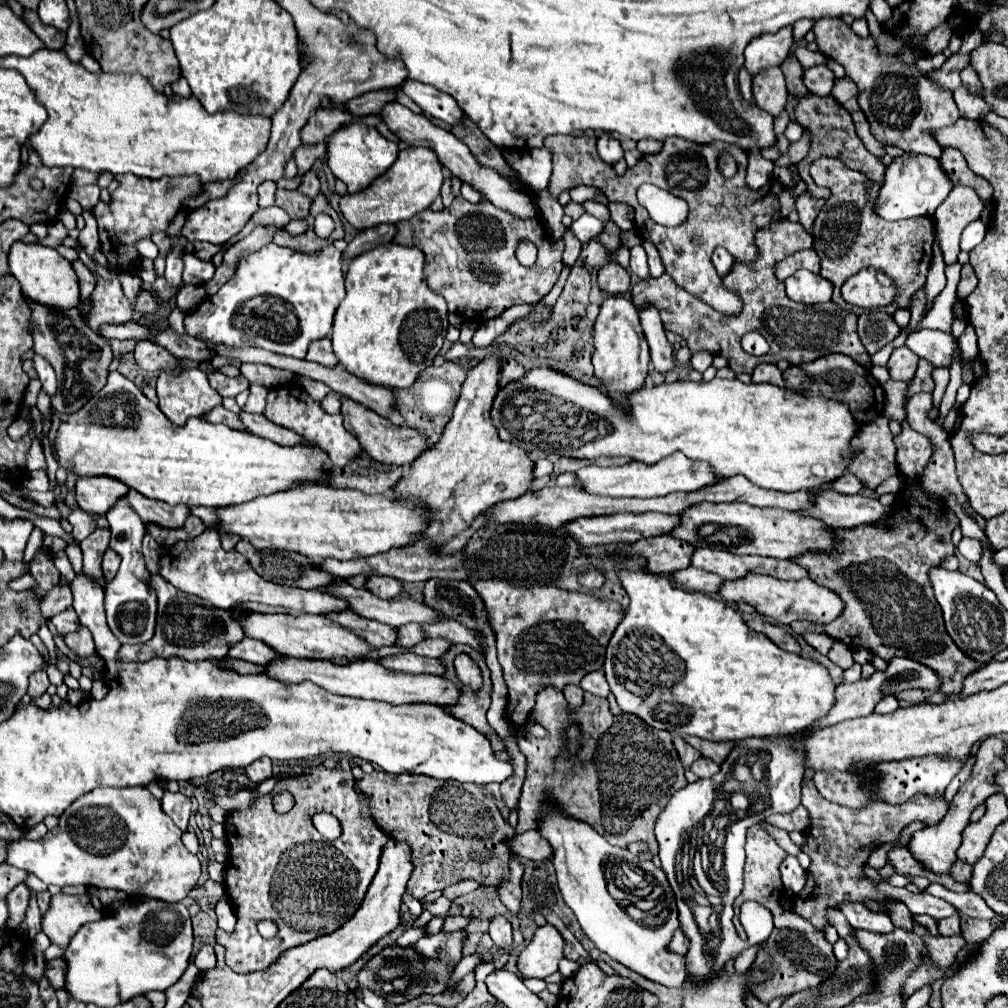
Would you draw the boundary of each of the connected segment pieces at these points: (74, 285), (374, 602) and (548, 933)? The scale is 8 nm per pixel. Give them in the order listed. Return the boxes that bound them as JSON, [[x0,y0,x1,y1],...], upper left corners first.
[[8,240,80,308],[324,580,440,628],[516,924,564,978]]

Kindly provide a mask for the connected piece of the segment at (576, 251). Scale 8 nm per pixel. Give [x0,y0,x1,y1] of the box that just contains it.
[564,230,582,268]

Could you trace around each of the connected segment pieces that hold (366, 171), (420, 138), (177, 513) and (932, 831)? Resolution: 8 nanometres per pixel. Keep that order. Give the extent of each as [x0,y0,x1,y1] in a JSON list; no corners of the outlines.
[[328,122,398,194],[380,102,538,218],[128,490,188,528],[908,736,1006,876]]

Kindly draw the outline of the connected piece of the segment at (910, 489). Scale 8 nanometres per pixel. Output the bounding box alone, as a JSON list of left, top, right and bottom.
[792,418,982,696]

